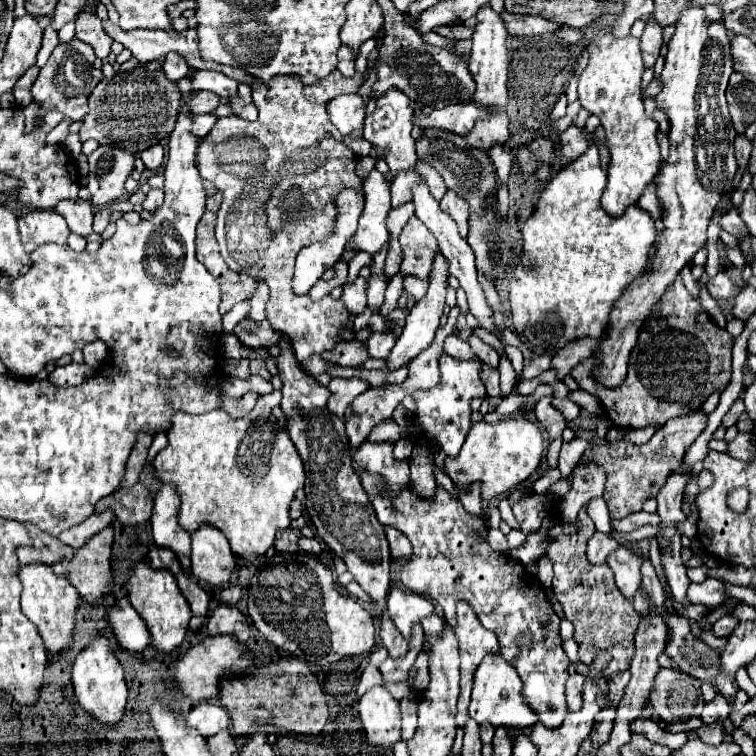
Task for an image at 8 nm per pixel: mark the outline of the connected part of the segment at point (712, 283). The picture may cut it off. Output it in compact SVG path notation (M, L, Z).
M718 272L714 278L710 278L706 282L706 288L714 300L726 300L734 294L734 282L728 278L726 272Z

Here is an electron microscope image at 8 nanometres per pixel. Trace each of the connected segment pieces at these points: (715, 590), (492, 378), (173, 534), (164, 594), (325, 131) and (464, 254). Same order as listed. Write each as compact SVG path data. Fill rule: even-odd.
M706 578L702 584L690 584L688 596L692 604L708 604L708 606L718 606L726 600L724 592L724 582L716 578Z
M482 364L482 382L486 386L488 396L500 396L500 384L498 384L498 368L490 368Z
M162 484L160 492L154 498L154 510L152 510L152 536L156 546L170 548L176 558L180 560L184 572L190 570L190 534L180 528L176 520L180 498L176 496L176 490L172 484Z
M138 562L128 578L128 600L148 626L152 650L170 654L174 648L178 648L184 642L192 614L188 602L176 588L176 578L172 576L172 572L164 572L164 570L156 572L148 568L148 562Z
M336 70L312 86L300 84L300 80L296 80L294 76L278 76L276 80L270 82L258 80L252 86L254 104L258 108L258 120L244 122L236 116L220 118L212 126L208 136L200 140L196 152L196 164L200 176L204 180L210 180L216 186L216 190L222 192L224 196L216 220L216 240L220 246L220 254L232 272L256 276L268 284L270 300L266 304L266 318L270 320L272 328L288 336L298 362L310 358L312 354L322 354L324 350L330 350L338 342L338 332L344 328L344 322L350 320L350 314L342 300L324 296L321 300L312 301L307 294L301 296L294 294L292 264L304 246L322 240L332 230L334 216L336 216L332 206L332 196L344 188L356 188L356 190L362 188L362 180L354 172L356 156L352 156L350 148L344 148L342 134L336 130L336 126L328 120L326 114L328 100L340 94L356 92L360 84L362 84L362 74L344 78ZM248 136L252 136L252 176L232 176L232 172L228 172L228 168L220 164L220 156L216 156L216 148L220 148L224 140L248 140ZM264 148L268 148L268 172L256 172L256 168L264 168ZM282 148L284 152L288 152L288 156L292 156L292 152L300 152L300 172L296 172L296 176L282 176Z
M414 184L414 186L412 186L412 204L414 204L414 208L416 208L416 216L418 216L418 218L428 226L428 230L436 236L440 252L448 258L448 262L450 262L450 274L458 278L460 286L462 286L464 292L468 294L470 312L480 320L480 326L482 326L484 330L488 330L488 332L492 332L492 334L496 334L496 336L500 338L500 332L498 332L498 328L494 326L492 316L488 316L488 314L492 314L492 312L490 312L490 308L488 308L488 304L486 304L486 298L484 298L484 294L482 294L482 288L480 288L480 284L478 284L478 280L476 280L474 252L472 252L472 248L470 248L470 244L466 242L466 238L462 238L462 236L458 234L456 222L454 222L448 214L444 214L444 212L440 210L438 200L430 194L430 190L428 190L426 184Z

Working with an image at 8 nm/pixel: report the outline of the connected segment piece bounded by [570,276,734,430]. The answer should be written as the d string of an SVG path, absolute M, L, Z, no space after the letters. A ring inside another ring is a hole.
M682 276L668 286L662 296L662 314L652 314L640 332L638 346L630 356L630 370L620 388L608 390L590 376L596 360L588 358L570 374L582 390L594 394L604 404L608 418L618 428L646 428L650 424L664 426L670 418L686 416L698 410L714 392L724 392L732 374L732 344L728 330L716 326L682 284Z

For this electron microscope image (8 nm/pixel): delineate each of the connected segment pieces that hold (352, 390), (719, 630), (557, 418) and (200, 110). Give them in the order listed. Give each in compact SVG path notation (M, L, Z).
M332 378L330 386L328 386L332 396L330 396L326 406L334 416L338 416L340 420L346 420L348 412L352 412L350 410L352 400L358 394L366 392L368 388L370 388L370 384L366 380L360 380L360 378Z
M722 616L722 618L712 626L712 632L714 632L714 636L718 636L718 638L726 638L726 636L736 628L736 624L738 624L738 620L736 620L734 616Z
M552 396L548 398L542 398L536 408L534 408L534 414L538 418L538 422L546 428L546 434L548 434L548 440L556 440L562 436L562 430L566 428L566 420L564 416L550 404Z
M200 90L188 98L188 110L192 114L210 114L218 106L218 102L220 102L220 96L206 92L206 90Z

